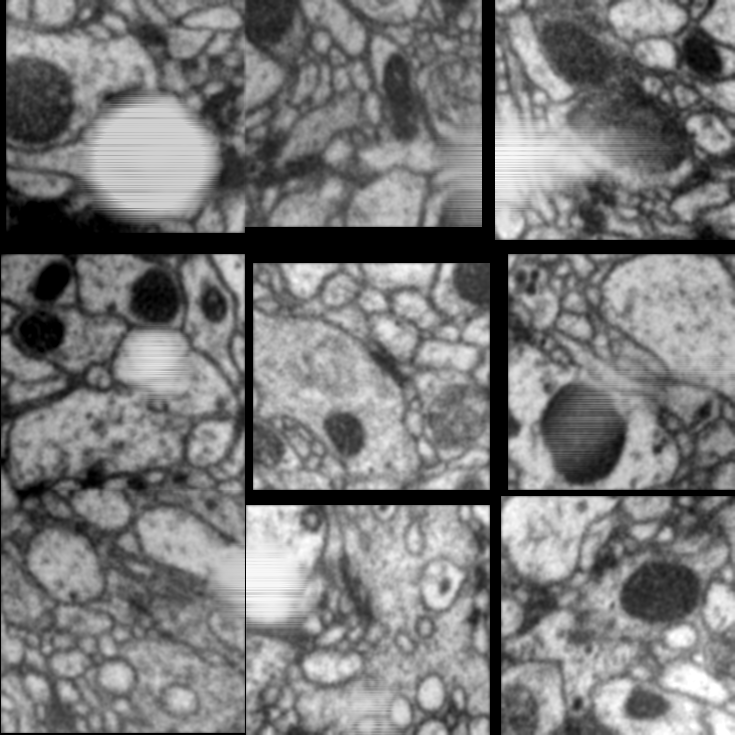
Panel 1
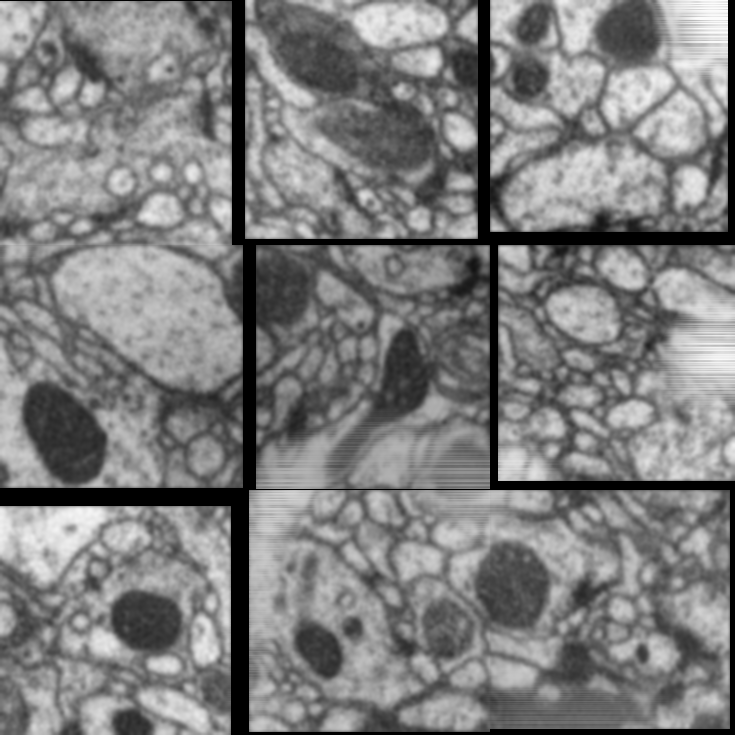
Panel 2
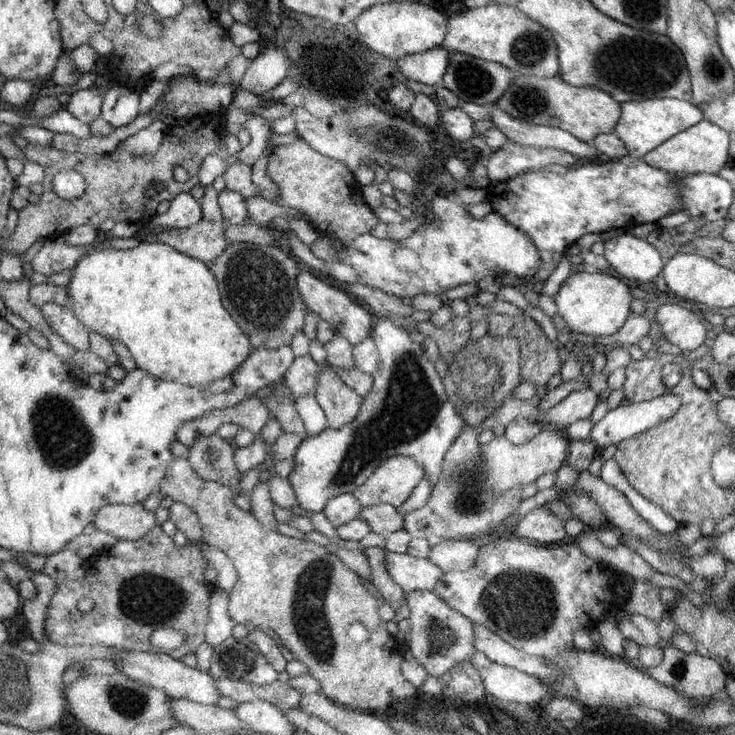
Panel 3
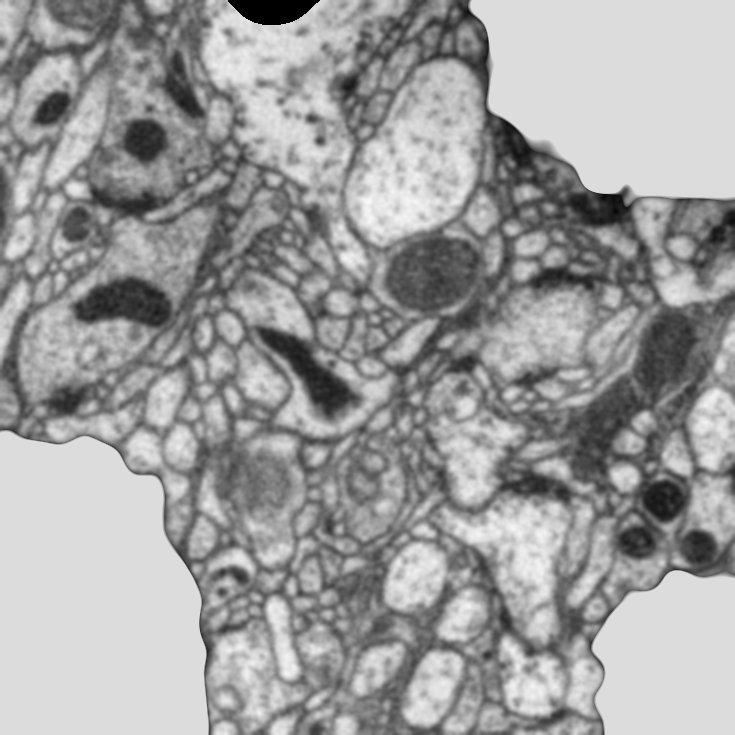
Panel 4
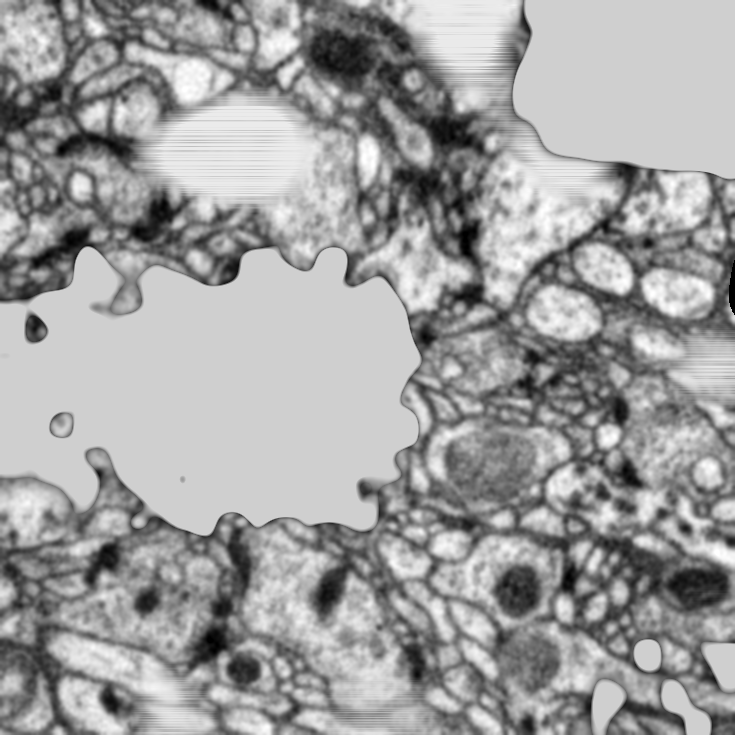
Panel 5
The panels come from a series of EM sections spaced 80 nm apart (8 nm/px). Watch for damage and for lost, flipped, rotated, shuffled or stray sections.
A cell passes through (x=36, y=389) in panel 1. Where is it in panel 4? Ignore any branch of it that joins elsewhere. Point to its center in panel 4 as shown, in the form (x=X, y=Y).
(x=583, y=514)

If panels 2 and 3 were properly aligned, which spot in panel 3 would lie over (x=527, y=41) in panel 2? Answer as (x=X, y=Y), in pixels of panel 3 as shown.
(x=524, y=61)

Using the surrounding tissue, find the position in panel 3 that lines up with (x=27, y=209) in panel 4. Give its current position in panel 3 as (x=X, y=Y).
(x=224, y=711)

